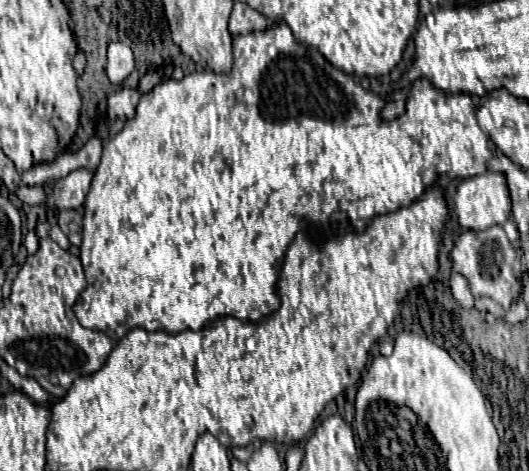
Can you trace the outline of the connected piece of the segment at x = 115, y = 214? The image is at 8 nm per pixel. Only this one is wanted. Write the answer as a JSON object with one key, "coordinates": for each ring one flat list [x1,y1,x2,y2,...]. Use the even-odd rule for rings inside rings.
{"coordinates":[[278,22,276,26,260,32,238,34,234,38,232,72,216,74,212,70,202,70,186,74,182,80,170,78,154,86,140,98,136,116,124,124,122,132,104,142,102,162,96,168,98,174,94,172,94,180,84,202,84,238,80,246,80,260,86,272,88,288,82,292,80,302,74,306,80,324,90,330,100,330,116,342,116,338,122,338,136,326,148,332,162,330,168,334,178,334,184,330,200,330,206,324,214,322,218,316,236,316,240,320,260,322,266,314,272,314,280,308,280,299,275,288,270,286,276,286,278,282,286,250,292,244,296,232,310,226,336,230,344,228,346,224,362,230,374,216,394,212,400,206,410,206,428,186,432,186,442,176,468,178,486,170,484,166,488,164,492,154,488,150,488,138,476,122,476,104,468,94,446,94,434,88,430,80,418,78,408,88,406,110,402,116,384,122,380,118,384,104,386,100,380,100,378,92,364,88,352,74,334,68,316,48,300,44,284,22]]}

